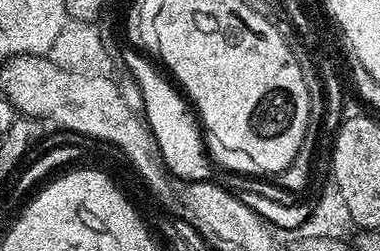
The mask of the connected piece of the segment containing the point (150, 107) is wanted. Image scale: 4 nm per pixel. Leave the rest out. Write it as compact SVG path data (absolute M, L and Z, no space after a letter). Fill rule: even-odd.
M159 69L151 73L151 81L143 81L139 73L132 73L129 77L143 100L141 113L165 169L183 181L203 180L199 175L199 169L203 169L203 165L199 165L199 161L203 161L203 156L209 153L209 146L203 142L205 133L190 100Z

